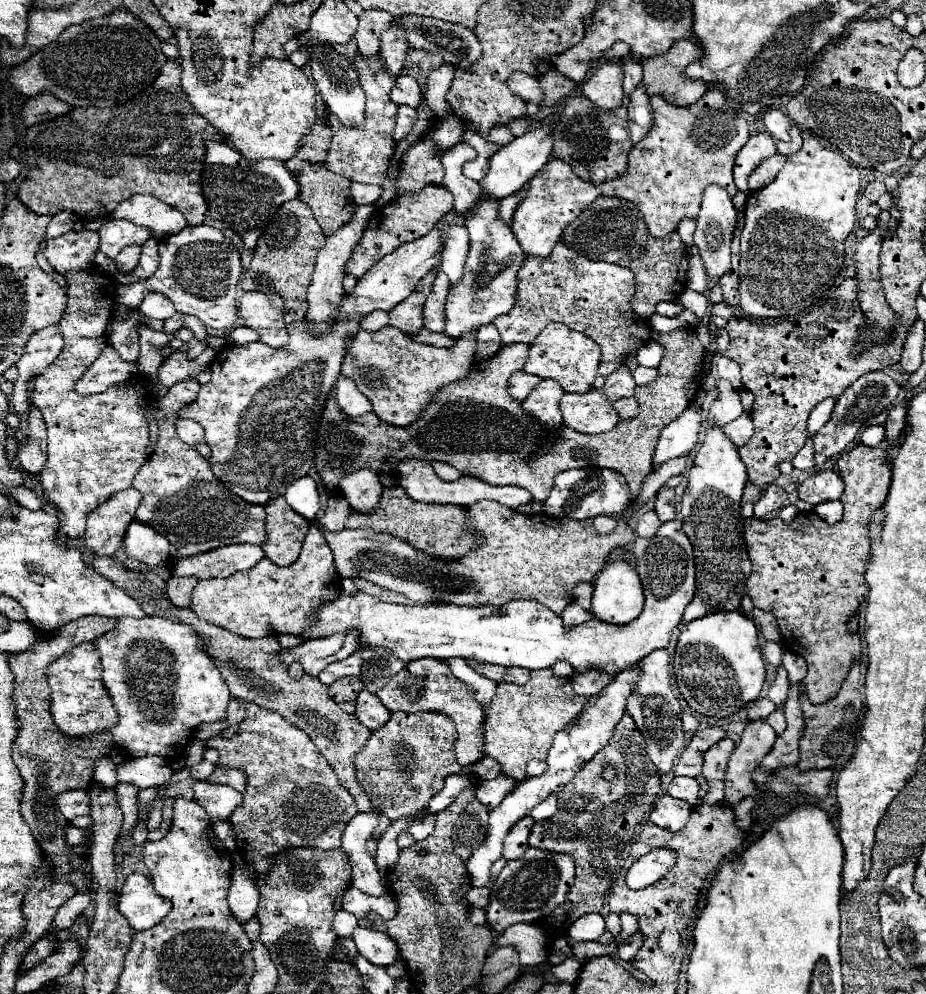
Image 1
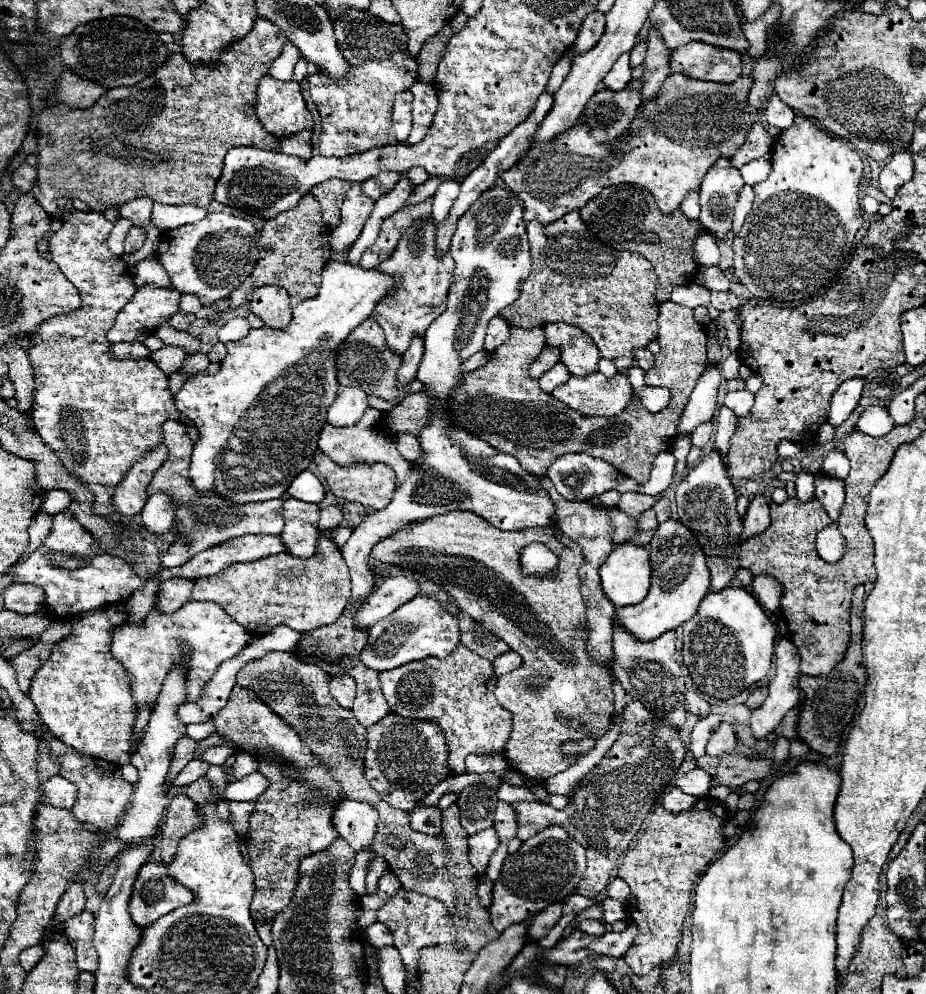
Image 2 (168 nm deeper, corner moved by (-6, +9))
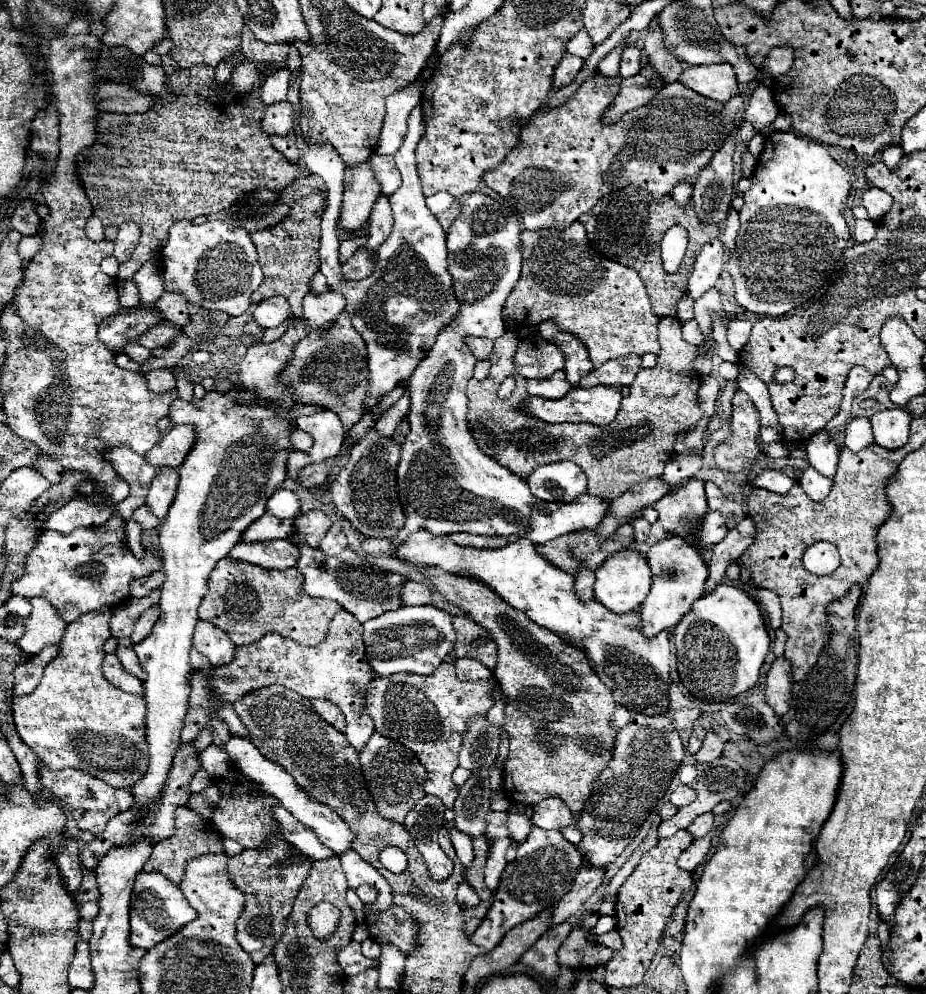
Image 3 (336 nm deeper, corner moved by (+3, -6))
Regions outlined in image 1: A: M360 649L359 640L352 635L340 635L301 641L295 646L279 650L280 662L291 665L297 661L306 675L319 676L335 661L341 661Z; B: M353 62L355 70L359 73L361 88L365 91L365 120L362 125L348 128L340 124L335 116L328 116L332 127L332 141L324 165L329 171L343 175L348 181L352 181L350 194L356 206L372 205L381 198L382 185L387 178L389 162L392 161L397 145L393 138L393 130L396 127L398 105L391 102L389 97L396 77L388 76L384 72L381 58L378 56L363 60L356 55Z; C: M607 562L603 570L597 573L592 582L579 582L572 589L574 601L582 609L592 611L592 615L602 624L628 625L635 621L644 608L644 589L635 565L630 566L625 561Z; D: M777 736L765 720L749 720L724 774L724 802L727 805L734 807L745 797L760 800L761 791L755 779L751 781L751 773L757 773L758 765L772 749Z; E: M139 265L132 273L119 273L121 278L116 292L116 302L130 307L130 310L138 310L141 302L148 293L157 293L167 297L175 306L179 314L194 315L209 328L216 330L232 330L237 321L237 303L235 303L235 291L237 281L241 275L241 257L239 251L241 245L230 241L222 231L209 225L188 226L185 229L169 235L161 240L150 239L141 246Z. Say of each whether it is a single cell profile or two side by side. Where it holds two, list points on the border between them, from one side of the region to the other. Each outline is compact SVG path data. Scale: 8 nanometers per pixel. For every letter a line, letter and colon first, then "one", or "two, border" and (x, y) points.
A: one
B: two, border (352, 182), (374, 183), (381, 186)
C: two, border (592, 581), (593, 589), (590, 610)
D: one
E: two, border (158, 240), (156, 242), (158, 263), (155, 270), (143, 280), (119, 285)

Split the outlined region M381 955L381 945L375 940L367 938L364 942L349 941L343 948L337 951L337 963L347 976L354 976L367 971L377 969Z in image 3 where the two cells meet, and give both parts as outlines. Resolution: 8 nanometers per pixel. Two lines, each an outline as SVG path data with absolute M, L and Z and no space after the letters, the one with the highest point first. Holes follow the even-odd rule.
M367 938L361 944L361 951L365 957L369 957L370 959L380 959L381 955L381 945L376 943L375 940Z
M353 940L337 951L336 958L341 970L347 976L360 974L367 969L378 968L378 961L365 957L361 951L361 943Z

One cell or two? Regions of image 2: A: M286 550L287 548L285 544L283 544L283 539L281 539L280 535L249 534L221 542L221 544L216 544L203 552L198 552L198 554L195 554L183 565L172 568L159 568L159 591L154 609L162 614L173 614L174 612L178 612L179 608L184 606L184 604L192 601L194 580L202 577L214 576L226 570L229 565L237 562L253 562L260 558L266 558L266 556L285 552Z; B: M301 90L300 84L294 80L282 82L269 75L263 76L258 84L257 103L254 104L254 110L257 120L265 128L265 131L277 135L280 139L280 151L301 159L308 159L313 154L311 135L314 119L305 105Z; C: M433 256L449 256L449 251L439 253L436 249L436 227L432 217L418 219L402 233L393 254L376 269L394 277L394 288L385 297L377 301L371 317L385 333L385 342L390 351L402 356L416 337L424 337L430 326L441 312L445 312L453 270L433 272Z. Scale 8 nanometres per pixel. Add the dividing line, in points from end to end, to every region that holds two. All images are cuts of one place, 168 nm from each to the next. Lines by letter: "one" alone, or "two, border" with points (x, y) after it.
A: two, border (160, 581), (173, 577), (184, 577), (193, 581)
B: two, border (311, 131), (305, 129), (302, 132), (284, 135), (280, 139)
C: one

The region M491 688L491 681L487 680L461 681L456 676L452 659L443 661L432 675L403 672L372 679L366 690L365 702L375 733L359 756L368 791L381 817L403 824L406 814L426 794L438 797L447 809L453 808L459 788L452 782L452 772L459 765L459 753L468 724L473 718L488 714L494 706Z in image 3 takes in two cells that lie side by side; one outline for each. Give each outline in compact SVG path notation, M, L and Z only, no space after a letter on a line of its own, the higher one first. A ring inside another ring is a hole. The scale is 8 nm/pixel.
M452 659L443 661L432 675L417 673L395 673L389 677L375 677L368 684L365 696L368 714L372 717L375 732L389 737L397 743L402 743L411 750L418 761L424 765L427 780L424 791L442 800L447 809L452 809L459 788L452 782L452 772L459 765L459 753L468 724L477 716L485 716L494 706L491 696L491 681L475 680L461 681L456 676L455 662Z
M375 732L359 752L362 774L365 777L368 791L375 803L376 811L389 821L403 824L406 814L416 805L424 791L427 774L424 765L418 761L411 750L402 743Z

